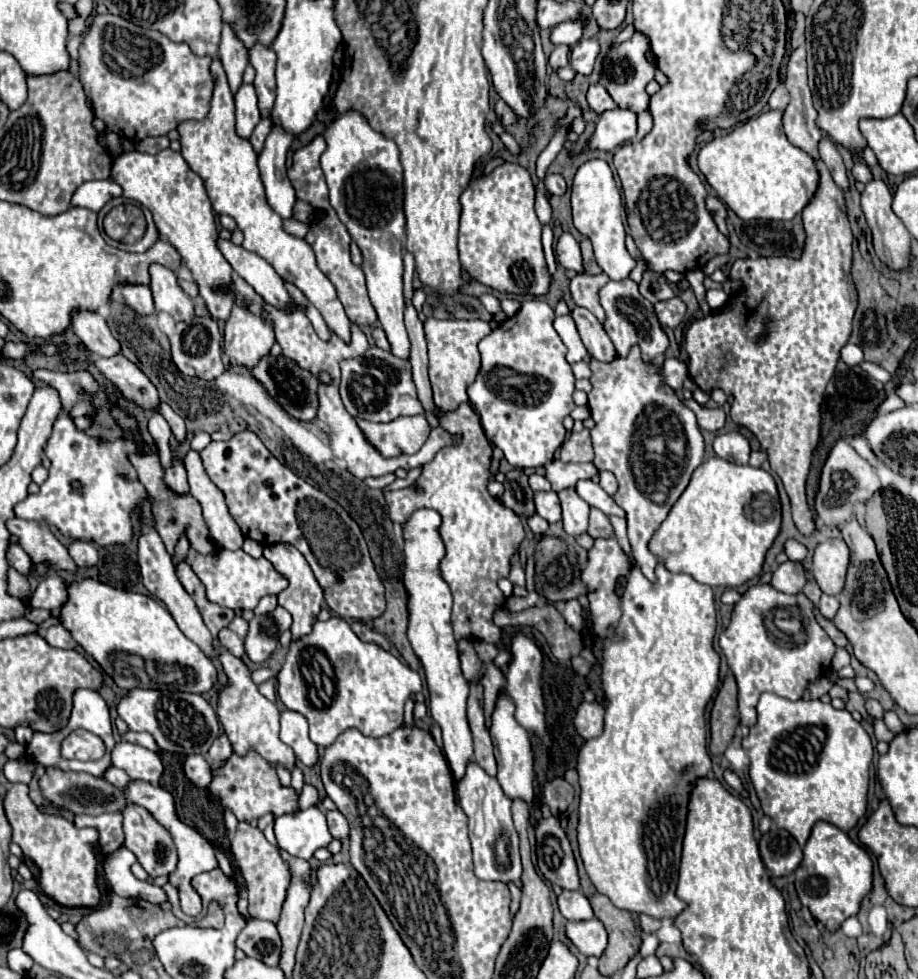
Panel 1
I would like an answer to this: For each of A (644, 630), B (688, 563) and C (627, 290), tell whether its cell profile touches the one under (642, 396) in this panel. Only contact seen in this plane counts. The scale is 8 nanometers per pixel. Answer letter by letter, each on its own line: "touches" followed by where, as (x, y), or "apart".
A: touches (645, 575)
B: touches (669, 511)
C: touches (640, 355)

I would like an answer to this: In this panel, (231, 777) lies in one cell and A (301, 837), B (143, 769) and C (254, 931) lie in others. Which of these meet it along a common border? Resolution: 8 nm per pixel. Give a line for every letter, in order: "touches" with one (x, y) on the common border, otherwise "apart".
A: touches (286, 813)
B: apart
C: apart

